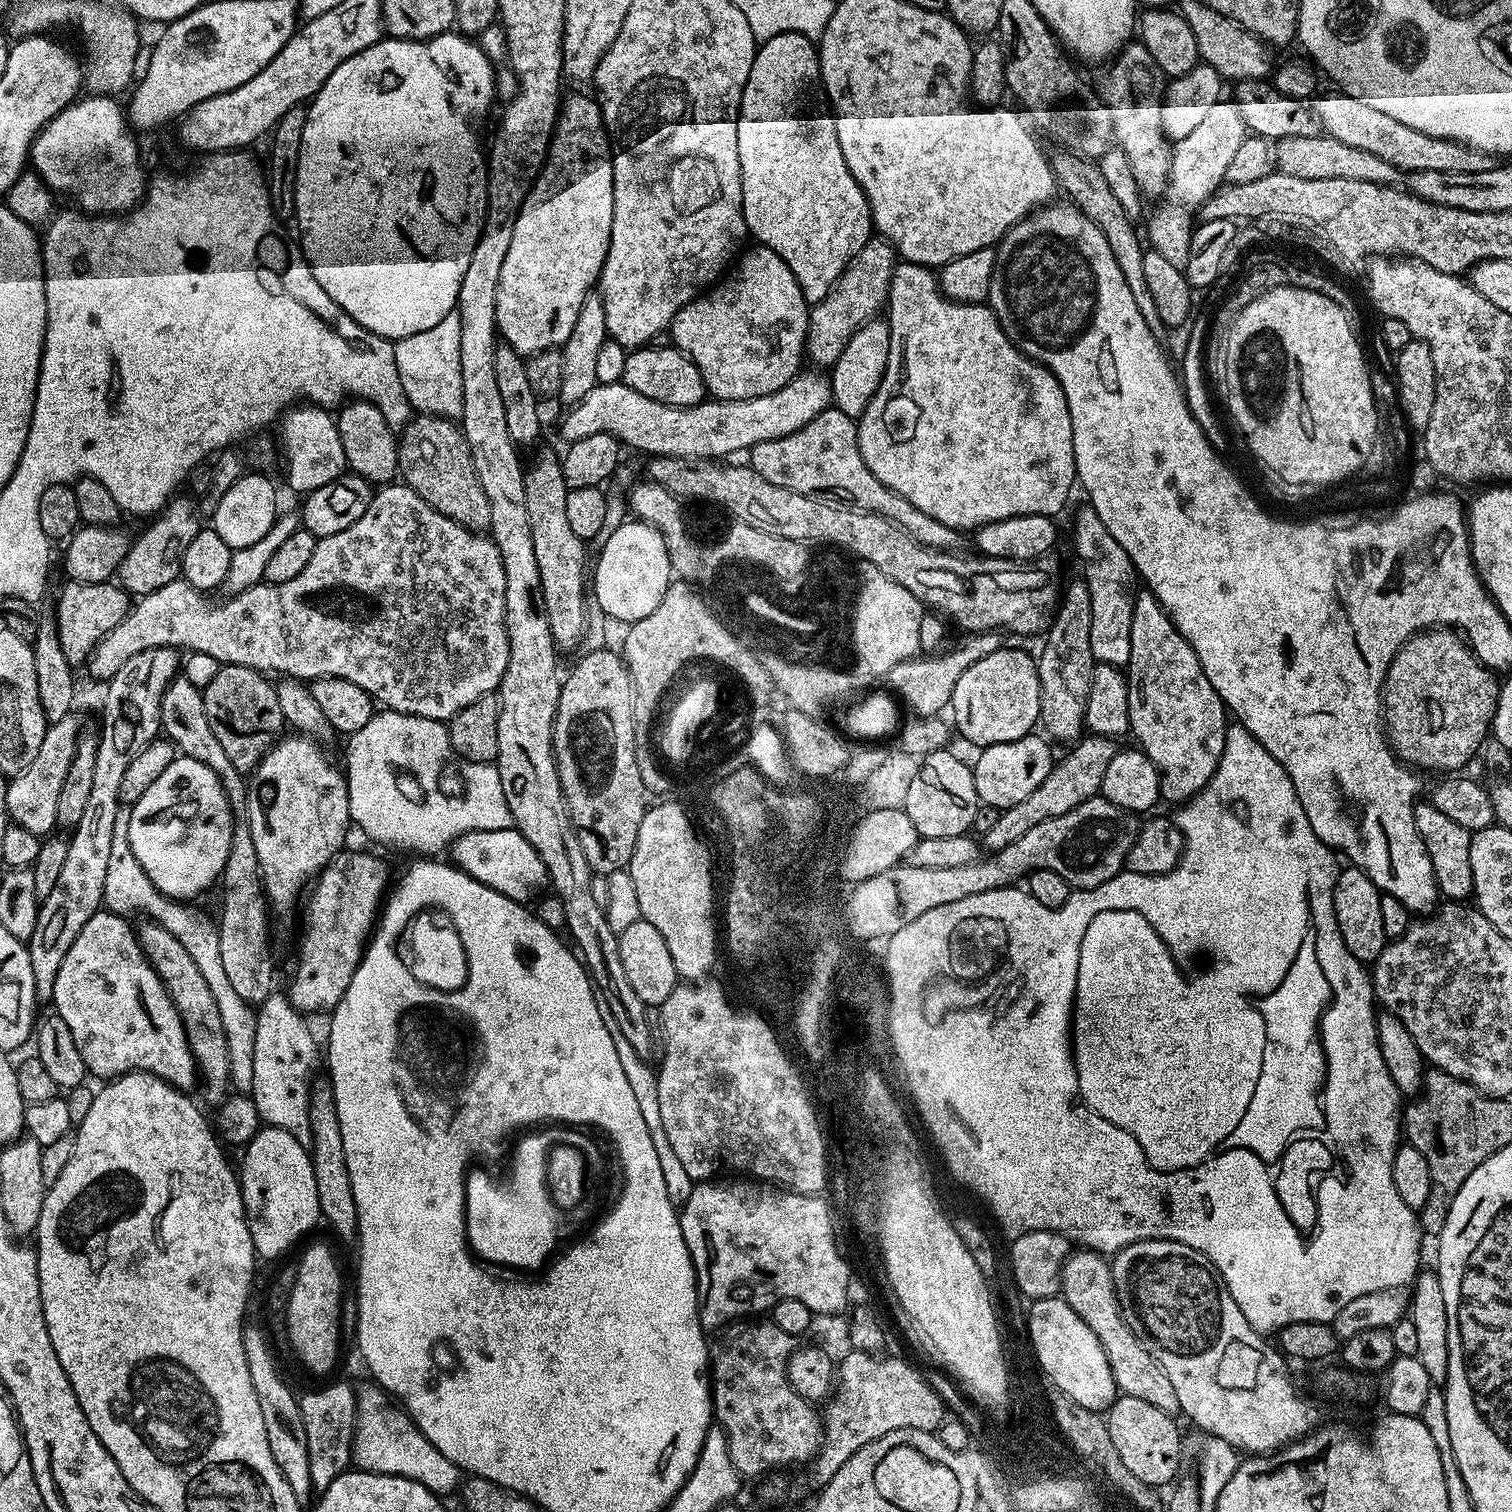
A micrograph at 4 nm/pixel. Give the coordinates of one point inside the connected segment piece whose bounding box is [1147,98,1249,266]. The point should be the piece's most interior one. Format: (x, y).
(1200, 159)

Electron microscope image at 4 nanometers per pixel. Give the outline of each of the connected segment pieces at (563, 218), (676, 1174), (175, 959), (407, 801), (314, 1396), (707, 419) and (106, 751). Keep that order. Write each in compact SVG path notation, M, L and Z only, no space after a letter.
M572 96L563 101L556 131L548 145L548 160L526 202L522 202L522 210L518 210L510 250L506 250L502 275L498 277L496 326L503 343L525 358L559 349L568 341L582 302L599 281L610 246L614 218L612 145L604 126L604 113L600 111L599 103L589 96Z
M593 984L594 1002L598 1002L598 1015L601 1016L606 1030L610 1030L610 1038L614 1038L614 1046L618 1049L618 1062L622 1062L622 1070L626 1073L626 1082L630 1082L630 1091L634 1094L634 1099L638 1101L638 1111L642 1113L643 1120L646 1121L646 1130L650 1130L650 1142L654 1142L654 1150L658 1150L662 1170L662 1178L666 1182L666 1190L668 1196L674 1202L683 1202L687 1200L692 1193L694 1181L690 1178L690 1174L686 1174L685 1168L672 1160L672 1151L670 1150L670 1138L666 1138L666 1130L662 1130L662 1114L658 1111L658 1082L656 1081L657 1073L646 1062L645 1057L642 1057L634 1050L634 1046L630 1046L630 1041L622 1034L622 1029L617 1021L615 1014L610 1011L607 999L603 994L602 989Z
M145 919L143 923L141 928L135 929L140 950L164 983L168 997L180 1016L199 1079L202 1084L204 1080L209 1098L219 1101L230 1088L230 1054L226 1050L226 1030L222 1030L218 1002L214 1002L214 994L210 994L210 986L206 986L206 978L202 978L198 965L194 963L194 958L190 958L186 946L182 946L182 942L178 942L178 938L174 938L174 934L170 934L170 930L166 930L161 924L149 919Z
M377 711L348 740L348 805L350 821L372 840L409 848L416 854L442 853L449 844L472 831L494 831L513 827L506 794L502 794L502 778L495 763L479 764L464 760L452 749L449 729L441 721L407 716L401 712Z
M328 1384L325 1388L316 1388L305 1396L299 1397L300 1420L304 1423L304 1440L308 1444L308 1462L312 1487L323 1490L334 1482L338 1474L349 1471L352 1460L352 1434L356 1427L356 1394L357 1389L348 1384Z
M816 376L797 378L788 383L782 390L769 396L759 396L749 400L717 400L705 398L701 404L689 408L666 406L662 402L654 402L654 398L646 398L646 394L638 394L638 390L630 390L624 383L596 383L577 404L567 409L568 413L560 420L560 436L564 442L578 438L590 438L590 434L610 434L620 441L621 445L637 448L640 452L648 452L654 456L680 456L683 460L710 460L728 458L731 452L747 453L758 442L770 442L770 438L782 438L786 434L794 434L794 430L802 430L806 422L814 419L822 409L829 407L830 396L825 391L826 384Z
M147 648L142 650L142 654L134 654L134 658L129 658L123 664L122 670L118 670L118 674L114 674L111 680L107 681L104 692L104 721L98 727L98 735L100 737L100 745L98 746L98 758L94 762L94 783L90 790L88 801L86 801L86 811L82 813L82 822L78 822L76 827L71 829L70 839L68 840L68 849L66 850L66 862L62 866L62 871L58 873L58 879L54 882L54 890L50 890L50 894L46 894L40 906L38 914L38 922L34 926L34 934L27 940L28 953L30 954L30 966L34 970L34 990L36 991L36 999L40 1002L51 1001L54 994L54 978L58 978L58 966L62 966L62 958L66 958L66 950L70 950L70 946L74 946L74 938L78 938L78 934L82 930L82 926L86 926L86 922L90 922L90 918L94 918L94 914L101 911L104 903L104 887L106 886L106 865L110 858L110 837L114 835L114 818L118 818L118 814L122 811L122 801L120 798L120 786L122 777L126 774L126 770L130 770L130 762L134 762L134 758L138 758L138 754L142 750L146 750L146 746L154 739L161 735L160 726L160 707L162 706L162 694L166 694L166 690L170 686L170 682L175 680L182 668L182 656L175 648Z

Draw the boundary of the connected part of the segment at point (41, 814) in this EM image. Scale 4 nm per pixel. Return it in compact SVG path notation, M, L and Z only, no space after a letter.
M76 714L49 723L42 738L42 746L38 746L38 755L35 756L34 762L30 762L26 770L8 780L6 806L11 823L22 826L39 837L51 833L57 827L58 793L62 791L66 770L70 770L70 758L74 758L76 739L79 738L81 731L82 725Z

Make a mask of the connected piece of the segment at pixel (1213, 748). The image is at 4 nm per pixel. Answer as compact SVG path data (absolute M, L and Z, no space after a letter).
M1147 590L1141 591L1134 602L1126 675L1131 735L1136 735L1139 751L1145 752L1158 770L1161 797L1179 806L1198 795L1216 773L1230 716L1223 698L1210 686L1198 654Z

